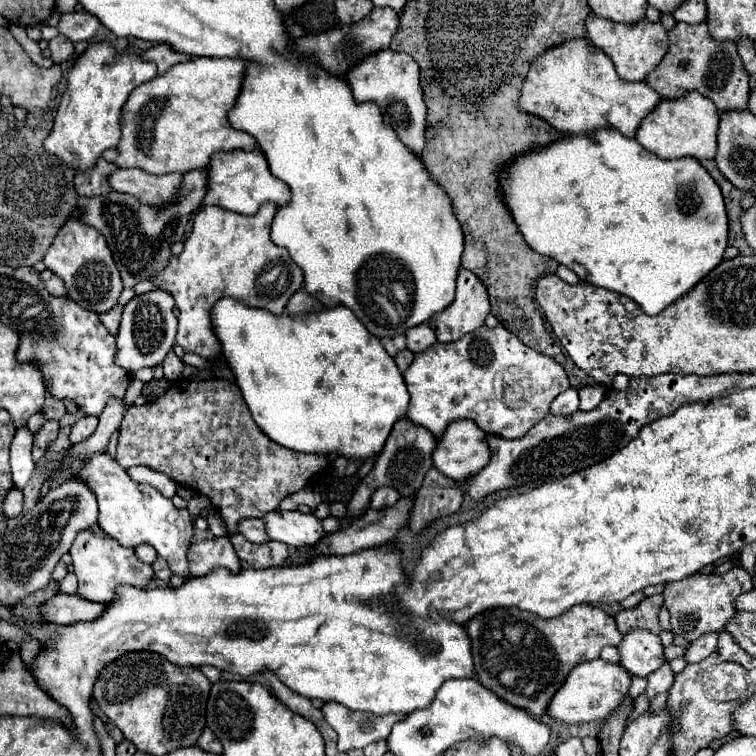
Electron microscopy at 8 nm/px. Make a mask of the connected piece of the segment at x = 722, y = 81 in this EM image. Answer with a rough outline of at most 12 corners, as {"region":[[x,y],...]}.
{"region":[[677,22],[645,82],[661,98],[687,90],[743,110],[749,74],[735,42]]}

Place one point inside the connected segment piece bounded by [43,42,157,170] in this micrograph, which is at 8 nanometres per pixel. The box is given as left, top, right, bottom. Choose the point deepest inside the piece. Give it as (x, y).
(87, 122)

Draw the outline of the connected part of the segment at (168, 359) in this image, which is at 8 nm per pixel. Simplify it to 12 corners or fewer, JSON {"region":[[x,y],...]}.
{"region":[[171,350],[163,360],[167,380],[177,380],[185,362]]}

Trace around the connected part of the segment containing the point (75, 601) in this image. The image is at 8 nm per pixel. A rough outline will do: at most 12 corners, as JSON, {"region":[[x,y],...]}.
{"region":[[57,594],[41,604],[45,622],[67,626],[95,620],[105,604]]}

